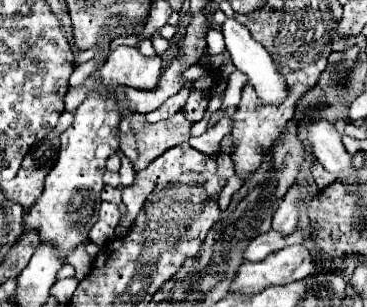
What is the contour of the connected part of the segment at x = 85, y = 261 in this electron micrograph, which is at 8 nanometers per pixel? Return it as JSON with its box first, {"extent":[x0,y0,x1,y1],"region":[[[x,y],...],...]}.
{"extent":[69,247,93,281],"region":[[[79,247],[79,249],[69,257],[69,263],[77,269],[77,271],[75,271],[75,279],[81,281],[81,279],[85,279],[85,275],[89,275],[91,265],[93,265],[93,257],[89,257],[89,255],[85,253],[85,247]]]}

